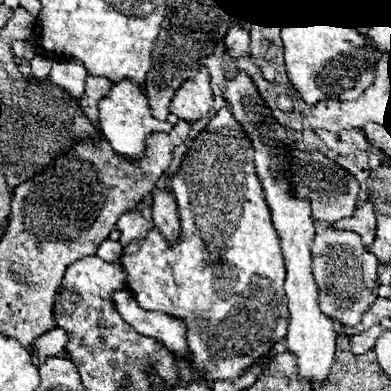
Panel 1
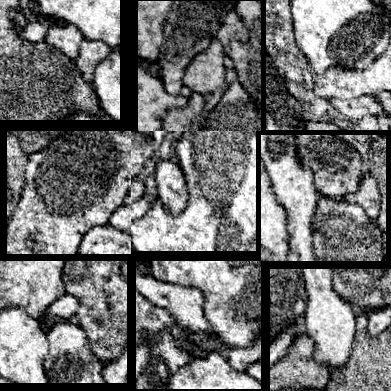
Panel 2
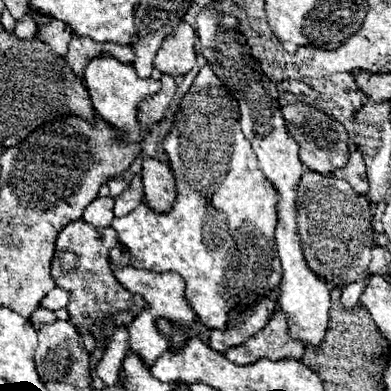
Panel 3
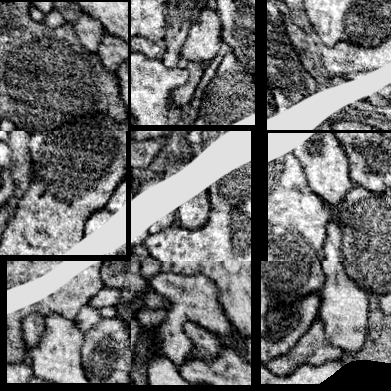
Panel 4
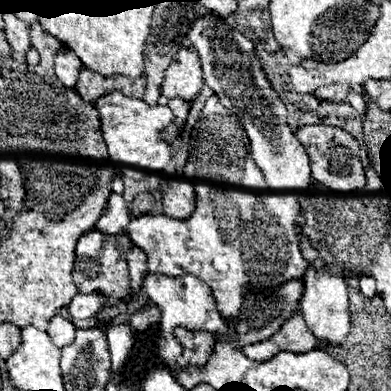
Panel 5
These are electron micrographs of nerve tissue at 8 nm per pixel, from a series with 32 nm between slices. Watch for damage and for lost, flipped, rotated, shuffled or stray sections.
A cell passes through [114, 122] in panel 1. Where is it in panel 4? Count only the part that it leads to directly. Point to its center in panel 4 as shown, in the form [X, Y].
[145, 84]

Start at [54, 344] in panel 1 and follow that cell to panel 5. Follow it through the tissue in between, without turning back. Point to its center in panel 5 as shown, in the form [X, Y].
[83, 307]

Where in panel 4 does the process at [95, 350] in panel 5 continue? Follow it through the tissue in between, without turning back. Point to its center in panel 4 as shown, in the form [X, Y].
[108, 356]

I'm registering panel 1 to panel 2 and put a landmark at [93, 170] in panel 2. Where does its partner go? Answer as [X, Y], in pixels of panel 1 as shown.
[80, 201]

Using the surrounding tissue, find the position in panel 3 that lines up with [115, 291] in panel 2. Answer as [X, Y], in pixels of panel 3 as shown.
[101, 286]

